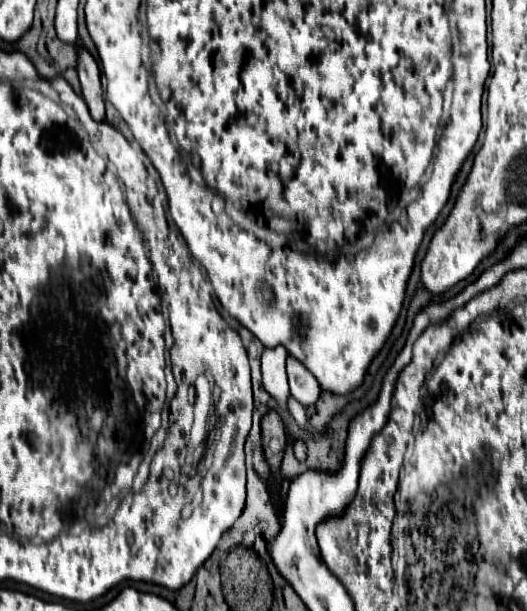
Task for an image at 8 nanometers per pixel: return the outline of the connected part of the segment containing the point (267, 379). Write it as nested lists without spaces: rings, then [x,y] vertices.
[[[266,347],[262,353],[262,383],[264,389],[278,401],[286,403],[290,389],[286,379],[286,347]]]

